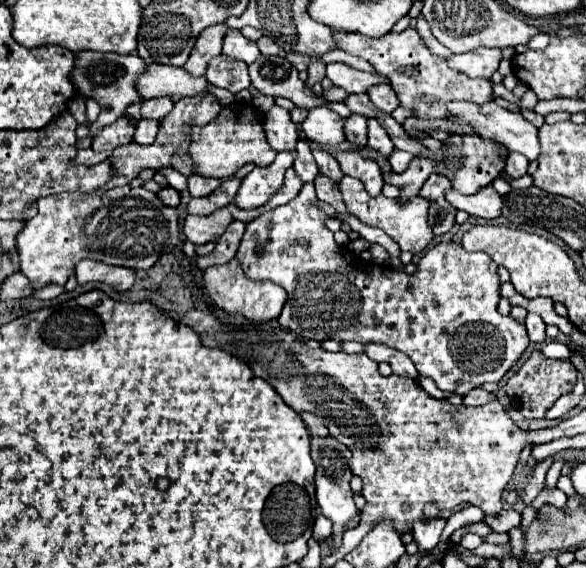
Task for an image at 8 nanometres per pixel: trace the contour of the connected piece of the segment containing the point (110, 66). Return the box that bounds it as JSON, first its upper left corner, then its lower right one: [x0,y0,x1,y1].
[72,51,146,139]

